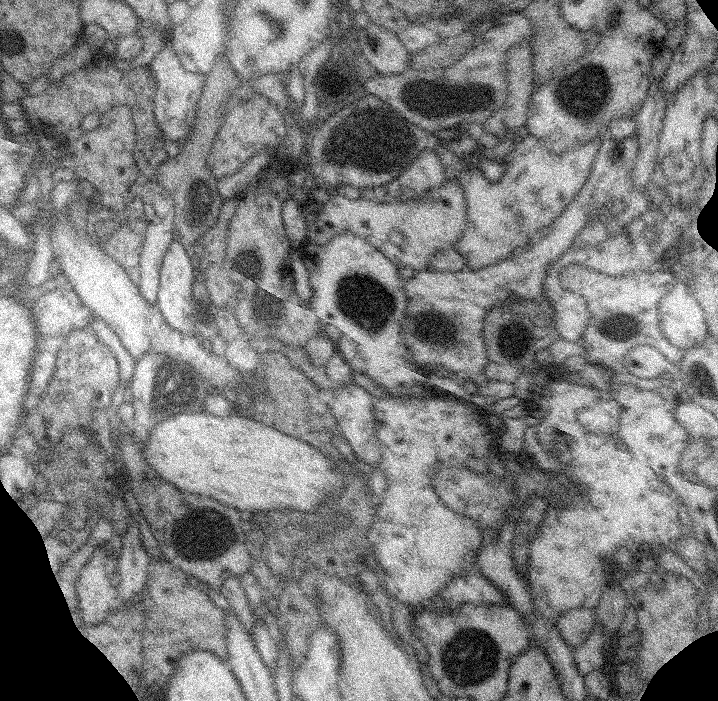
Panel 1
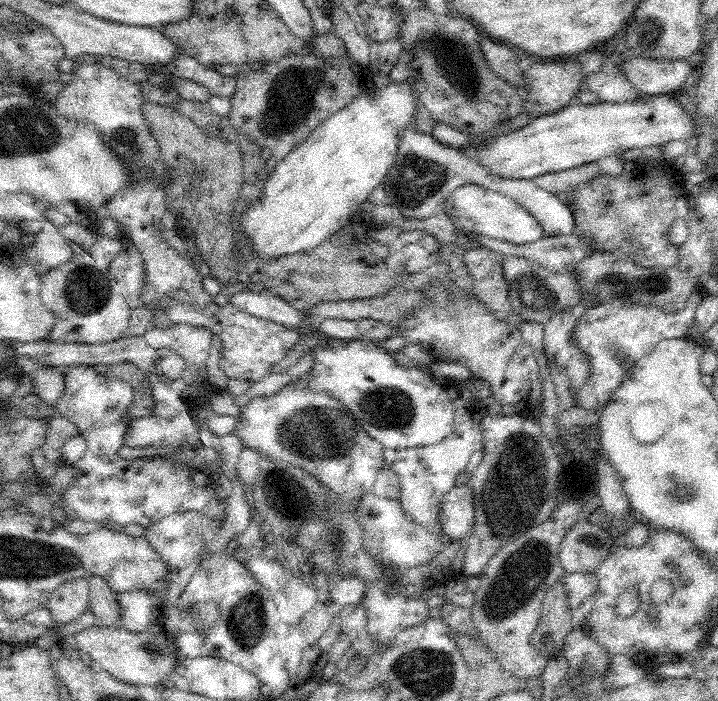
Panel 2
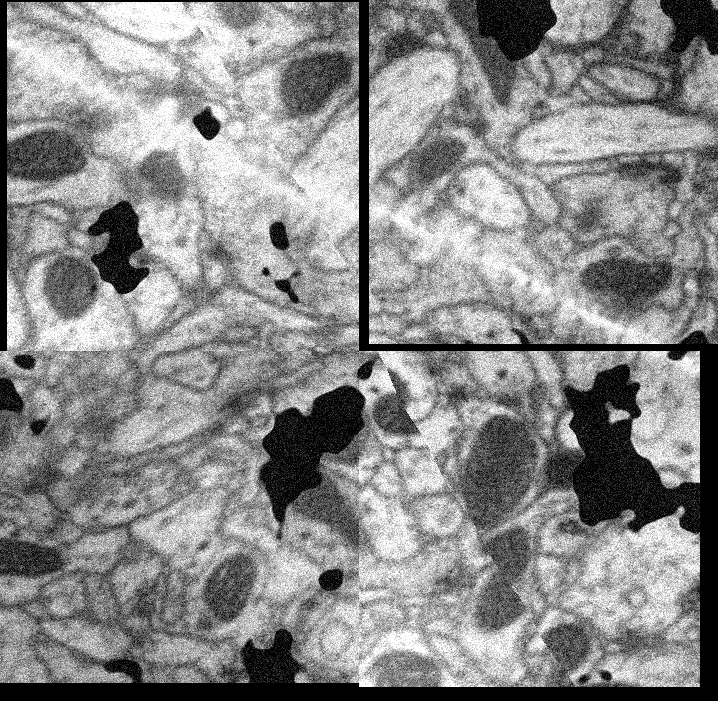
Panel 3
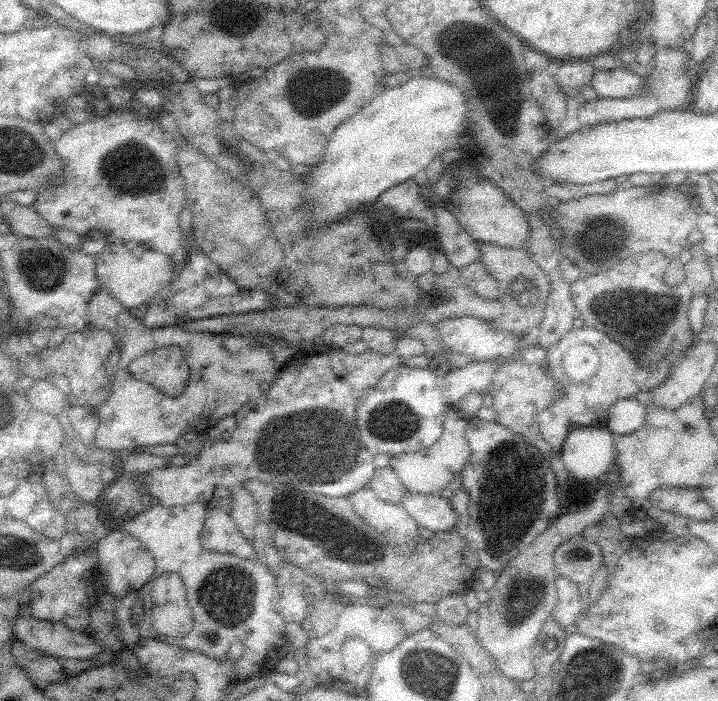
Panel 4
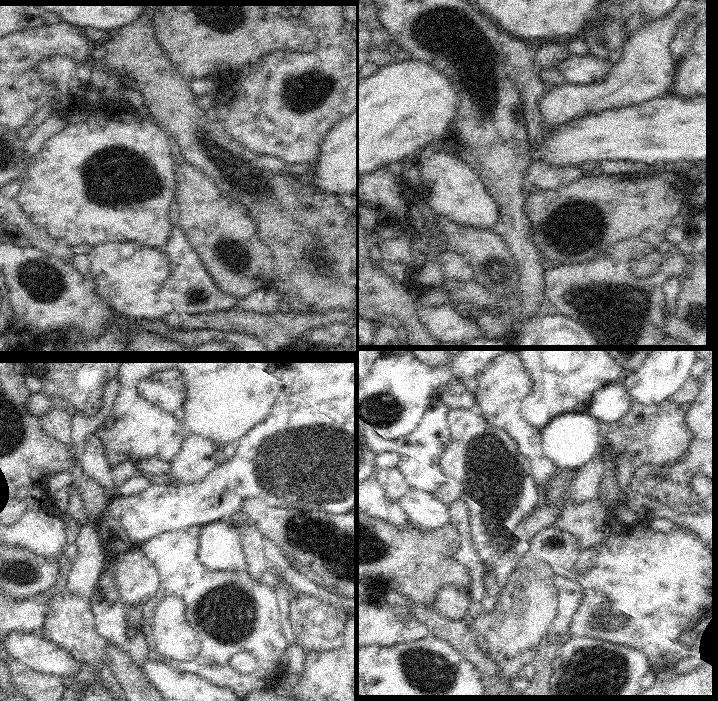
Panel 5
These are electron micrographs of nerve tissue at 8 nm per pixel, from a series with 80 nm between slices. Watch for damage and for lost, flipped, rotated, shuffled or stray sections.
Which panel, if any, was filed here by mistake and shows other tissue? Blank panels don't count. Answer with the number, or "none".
none

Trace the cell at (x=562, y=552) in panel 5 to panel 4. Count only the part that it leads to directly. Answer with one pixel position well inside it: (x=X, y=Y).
(x=576, y=560)

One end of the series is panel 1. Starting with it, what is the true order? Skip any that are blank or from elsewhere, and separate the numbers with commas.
1, 2, 3, 4, 5

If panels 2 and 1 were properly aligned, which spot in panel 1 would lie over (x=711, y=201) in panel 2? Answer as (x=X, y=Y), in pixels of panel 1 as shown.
(x=51, y=111)

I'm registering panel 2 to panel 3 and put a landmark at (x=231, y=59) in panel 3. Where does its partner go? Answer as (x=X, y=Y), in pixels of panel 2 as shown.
(x=229, y=62)

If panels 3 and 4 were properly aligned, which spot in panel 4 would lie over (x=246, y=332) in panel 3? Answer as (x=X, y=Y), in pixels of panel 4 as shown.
(x=215, y=316)

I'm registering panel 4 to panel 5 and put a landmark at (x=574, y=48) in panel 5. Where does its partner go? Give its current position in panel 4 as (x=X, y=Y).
(x=597, y=61)

